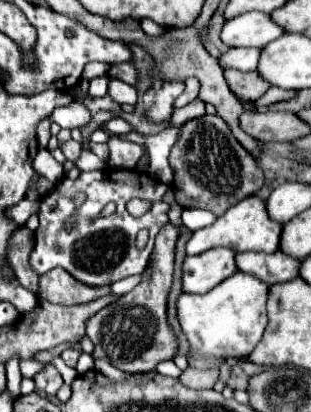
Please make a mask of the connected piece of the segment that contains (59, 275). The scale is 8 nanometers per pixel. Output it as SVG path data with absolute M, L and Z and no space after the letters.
M52 269L40 275L38 297L54 305L78 305L78 303L90 303L94 299L100 299L108 295L108 291L110 287L86 287L78 283L68 271Z

